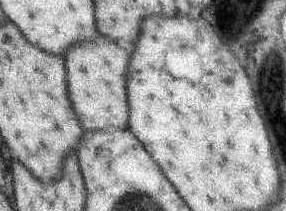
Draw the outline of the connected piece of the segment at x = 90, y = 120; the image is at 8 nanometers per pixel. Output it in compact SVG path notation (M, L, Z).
M97 35L89 41L73 45L65 53L65 63L69 63L69 95L73 95L73 107L77 107L77 117L81 111L81 127L85 127L85 131L127 128L130 107L125 83L129 53L105 35Z

